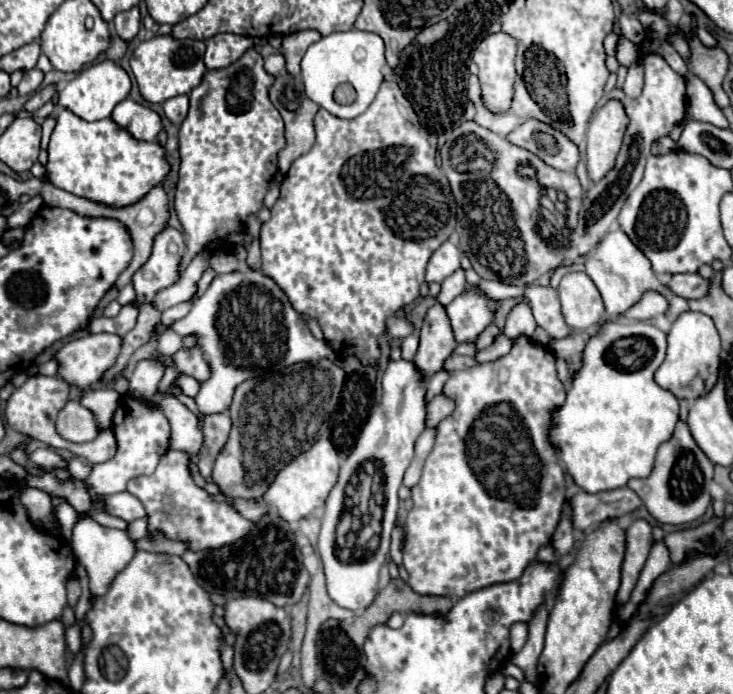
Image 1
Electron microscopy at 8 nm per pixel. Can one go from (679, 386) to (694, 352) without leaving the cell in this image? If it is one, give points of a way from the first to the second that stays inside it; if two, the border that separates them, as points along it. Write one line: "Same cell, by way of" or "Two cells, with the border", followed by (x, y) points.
Same cell, by way of (675, 379)

